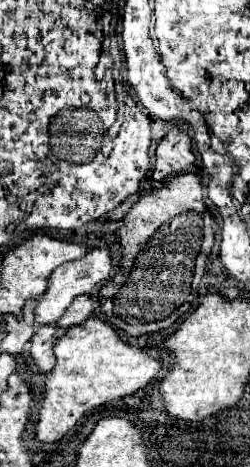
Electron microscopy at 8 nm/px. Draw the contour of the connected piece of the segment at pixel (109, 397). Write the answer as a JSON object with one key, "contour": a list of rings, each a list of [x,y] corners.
{"contour":[[[96,317],[70,327],[54,347],[56,365],[44,385],[44,401],[38,413],[36,439],[40,443],[56,443],[68,429],[90,409],[108,405],[146,387],[160,371],[160,363],[142,349],[122,343],[118,333]]]}

